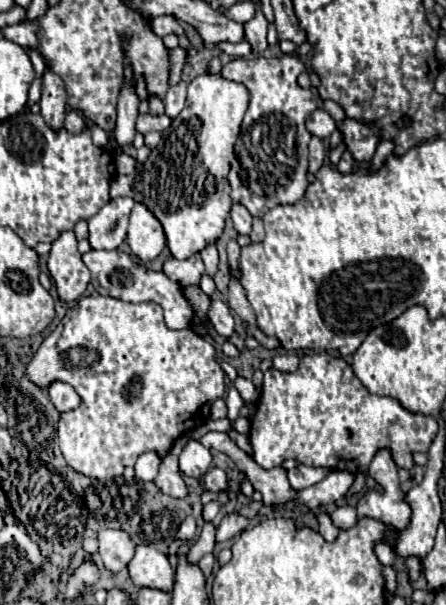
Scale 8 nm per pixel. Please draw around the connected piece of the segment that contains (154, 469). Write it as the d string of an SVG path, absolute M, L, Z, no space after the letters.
M148 451L148 453L142 453L136 461L136 477L142 479L142 481L154 481L154 477L158 475L158 467L162 463L162 457L154 451Z

